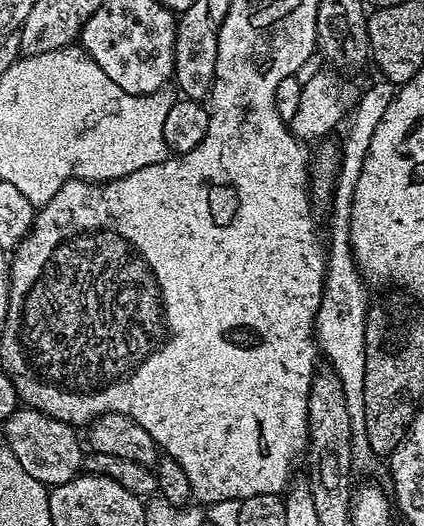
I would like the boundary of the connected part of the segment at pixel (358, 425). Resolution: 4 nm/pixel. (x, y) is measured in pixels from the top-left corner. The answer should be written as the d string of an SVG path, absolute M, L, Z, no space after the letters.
M383 78L370 85L359 95L352 110L343 142L340 142L340 168L332 197L334 208L330 216L330 244L326 248L325 276L322 300L316 313L314 337L321 353L328 352L333 369L337 372L343 384L348 415L351 426L351 458L357 468L370 468L376 461L369 436L366 431L366 320L370 297L366 290L367 281L353 256L349 240L349 216L353 204L354 190L364 167L366 152L369 151L370 139L374 130L382 120L383 113L389 108L396 87Z

